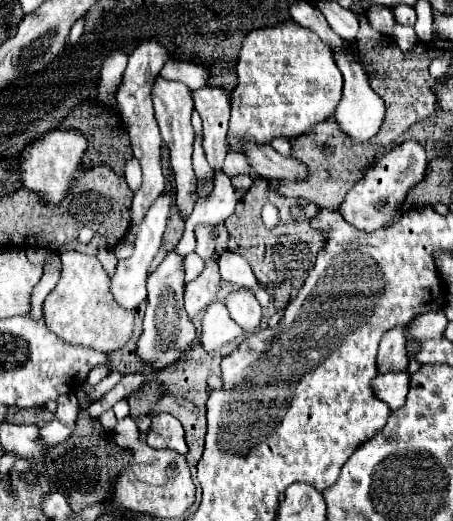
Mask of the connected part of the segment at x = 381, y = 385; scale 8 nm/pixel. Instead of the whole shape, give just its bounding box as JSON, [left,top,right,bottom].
[371,369,409,409]

